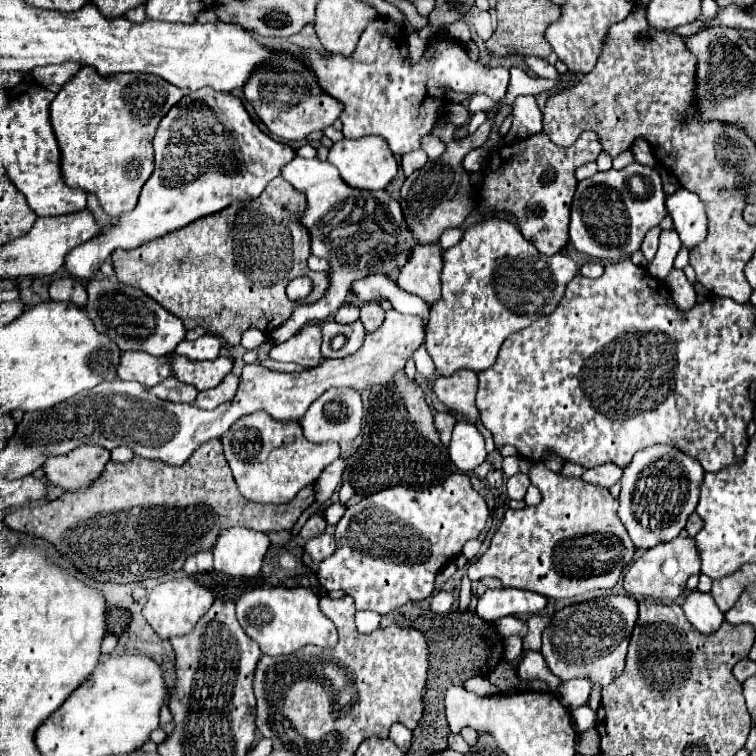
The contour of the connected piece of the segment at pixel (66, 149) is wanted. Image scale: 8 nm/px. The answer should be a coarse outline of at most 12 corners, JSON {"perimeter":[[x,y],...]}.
{"perimeter":[[82,67],[50,105],[62,179],[132,211],[184,91]]}

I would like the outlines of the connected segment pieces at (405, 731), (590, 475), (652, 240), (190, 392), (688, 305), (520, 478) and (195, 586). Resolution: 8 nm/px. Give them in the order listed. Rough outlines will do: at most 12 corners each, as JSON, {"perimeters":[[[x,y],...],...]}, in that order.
{"perimeters":[[[400,723],[390,729],[390,739],[408,751],[412,731]],[[616,463],[592,467],[584,481],[612,487],[622,469]],[[654,227],[642,241],[642,253],[648,261],[656,255],[658,235],[662,229]],[[168,377],[150,393],[166,401],[194,403],[196,387]],[[672,269],[664,283],[680,311],[696,305],[696,291],[684,271]],[[522,473],[508,479],[508,495],[524,499],[530,479]],[[190,577],[156,585],[142,615],[162,639],[190,633],[214,595]]]}

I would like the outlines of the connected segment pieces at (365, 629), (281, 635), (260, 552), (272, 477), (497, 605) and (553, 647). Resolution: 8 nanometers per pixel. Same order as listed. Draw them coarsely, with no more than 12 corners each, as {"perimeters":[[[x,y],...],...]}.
{"perimeters":[[[358,611],[356,627],[370,633],[378,627],[380,615]],[[306,587],[242,593],[236,615],[264,655],[336,645]],[[246,527],[224,529],[212,549],[214,569],[252,577],[270,539]],[[238,419],[222,445],[240,493],[292,501],[340,457],[298,421]],[[486,589],[476,613],[486,621],[528,619],[548,599],[532,591]],[[632,597],[554,613],[542,635],[562,681],[606,687],[624,669]]]}

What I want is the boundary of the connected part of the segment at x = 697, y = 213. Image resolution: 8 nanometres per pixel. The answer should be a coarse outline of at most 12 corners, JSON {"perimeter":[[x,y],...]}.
{"perimeter":[[678,189],[666,209],[686,249],[706,239],[706,207]]}

